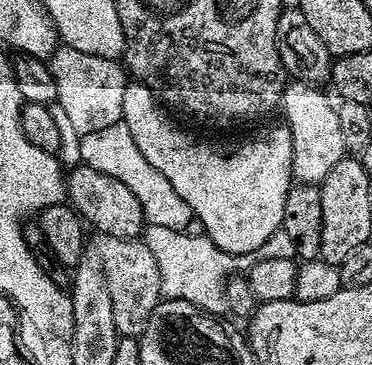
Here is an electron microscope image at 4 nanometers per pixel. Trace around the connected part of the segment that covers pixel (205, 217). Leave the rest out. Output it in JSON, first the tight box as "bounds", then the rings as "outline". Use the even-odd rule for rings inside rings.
{"bounds":[121,81,293,257],"outline":[[[138,81],[128,82],[125,89],[125,98],[121,101],[121,109],[123,117],[121,122],[129,125],[129,133],[133,133],[133,141],[137,145],[137,149],[141,149],[141,154],[145,156],[145,161],[149,161],[149,165],[153,165],[153,169],[157,169],[157,173],[161,173],[161,177],[165,177],[165,181],[169,181],[169,185],[173,185],[173,190],[178,193],[182,199],[189,205],[192,216],[200,223],[205,234],[215,242],[221,250],[227,251],[231,257],[237,255],[247,255],[258,252],[261,245],[265,245],[265,241],[269,241],[269,237],[273,237],[275,231],[280,230],[283,226],[283,218],[285,217],[285,197],[287,190],[293,185],[293,176],[291,174],[291,166],[293,165],[293,141],[289,129],[285,125],[279,127],[271,127],[268,131],[263,131],[260,135],[255,135],[252,139],[243,139],[240,143],[235,143],[230,147],[227,143],[210,143],[207,139],[198,139],[195,135],[190,135],[187,131],[182,131],[173,120],[172,116],[165,110],[164,104],[155,96],[155,94],[143,83]]]}

